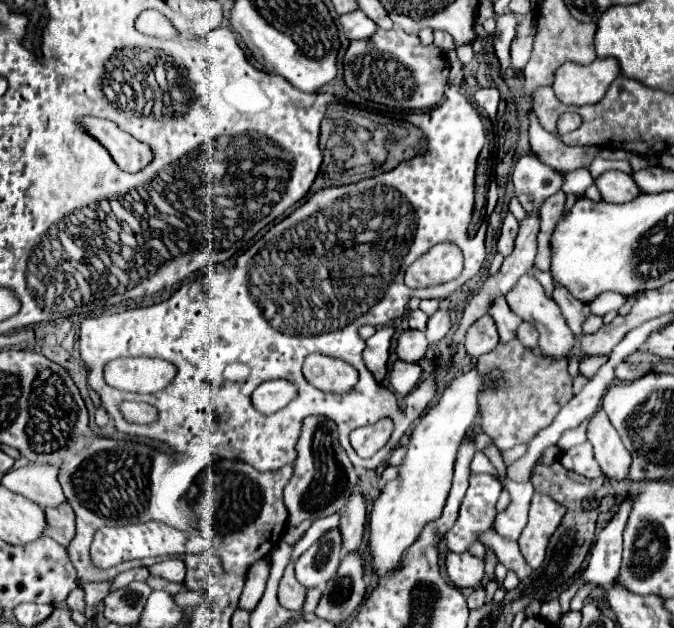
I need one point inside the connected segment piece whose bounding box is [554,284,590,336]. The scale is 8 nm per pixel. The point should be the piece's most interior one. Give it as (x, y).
(575, 313)

